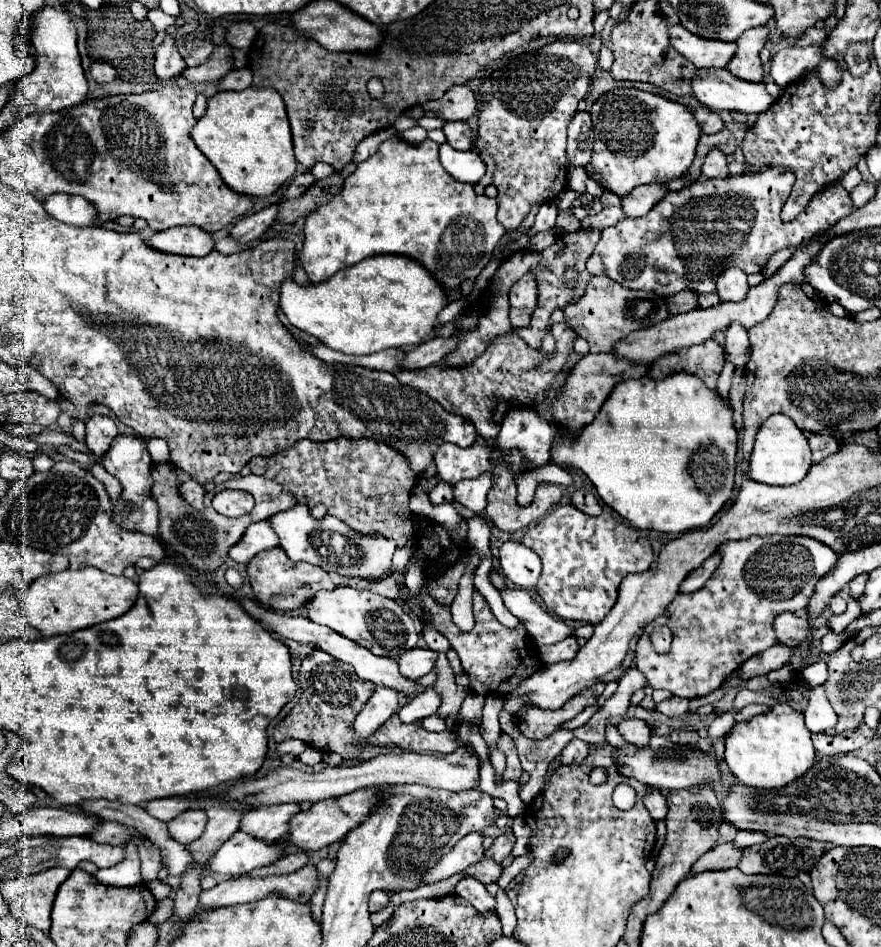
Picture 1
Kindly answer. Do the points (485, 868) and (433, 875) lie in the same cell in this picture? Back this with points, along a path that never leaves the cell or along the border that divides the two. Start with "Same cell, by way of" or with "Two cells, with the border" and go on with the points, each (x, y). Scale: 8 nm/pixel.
Two cells, with the border (457, 874), (464, 872), (469, 866), (475, 865), (477, 862), (479, 862), (479, 860), (481, 860), (481, 858), (484, 857)

